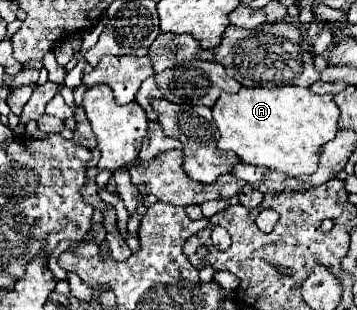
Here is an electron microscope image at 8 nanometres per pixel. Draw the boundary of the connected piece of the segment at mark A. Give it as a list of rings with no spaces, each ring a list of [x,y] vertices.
[[[241,88],[237,94],[223,92],[219,96],[213,106],[213,118],[219,128],[219,150],[231,150],[247,164],[297,176],[297,162],[313,160],[313,144],[325,144],[335,138],[339,108],[331,94],[319,96],[307,88]]]

